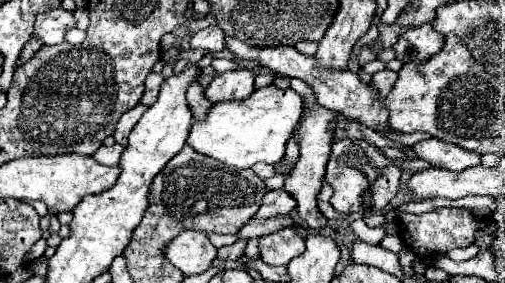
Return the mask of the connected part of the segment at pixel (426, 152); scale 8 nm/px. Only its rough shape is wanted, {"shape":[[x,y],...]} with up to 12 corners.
{"shape":[[440,139],[412,145],[432,167],[464,171],[480,165],[480,155]]}

